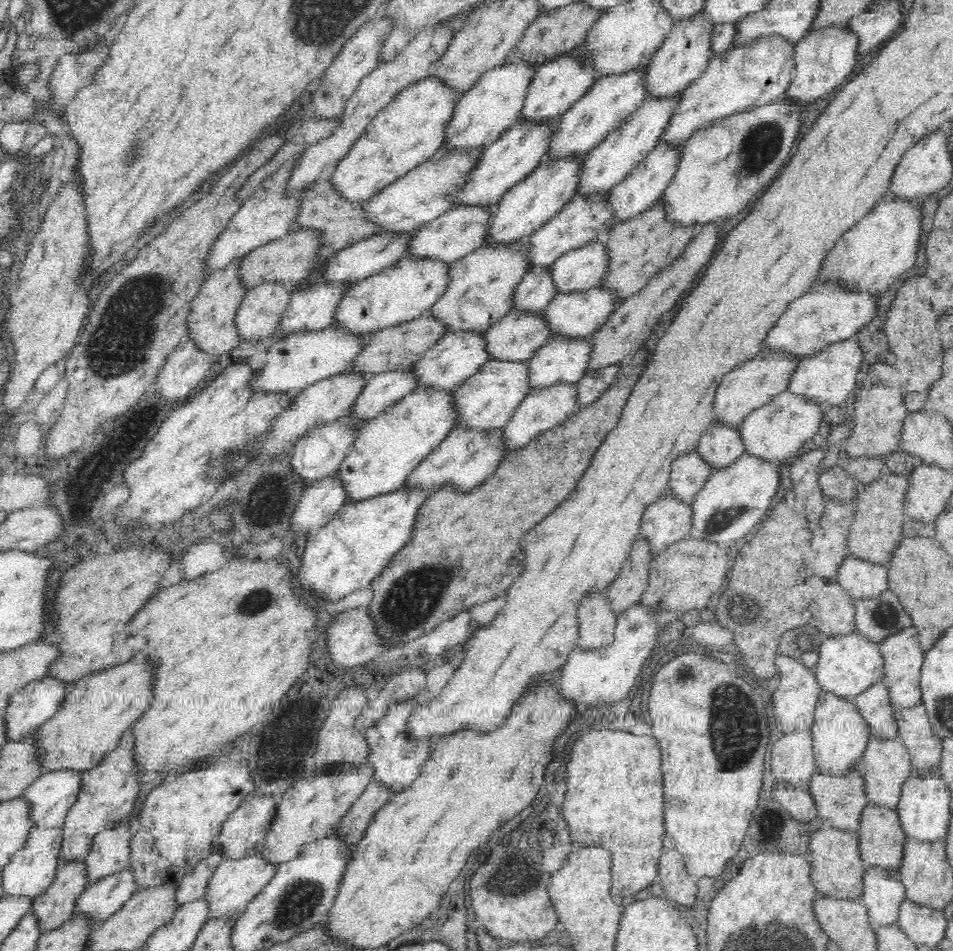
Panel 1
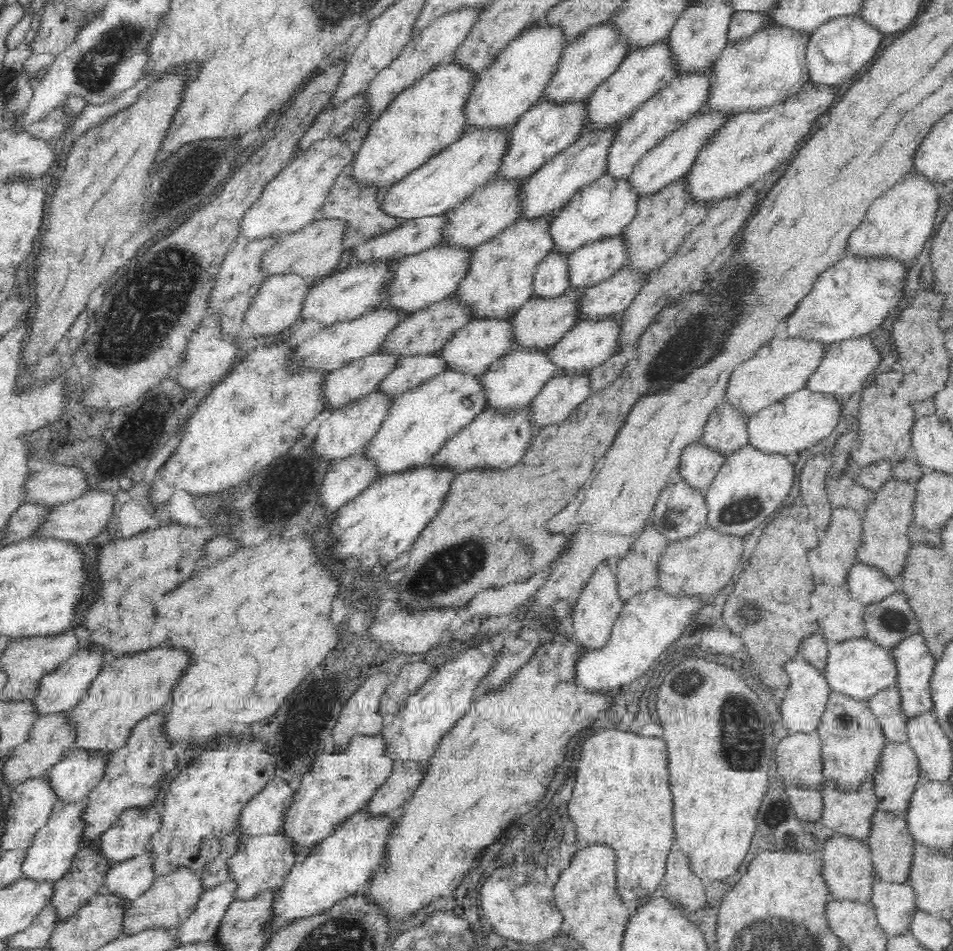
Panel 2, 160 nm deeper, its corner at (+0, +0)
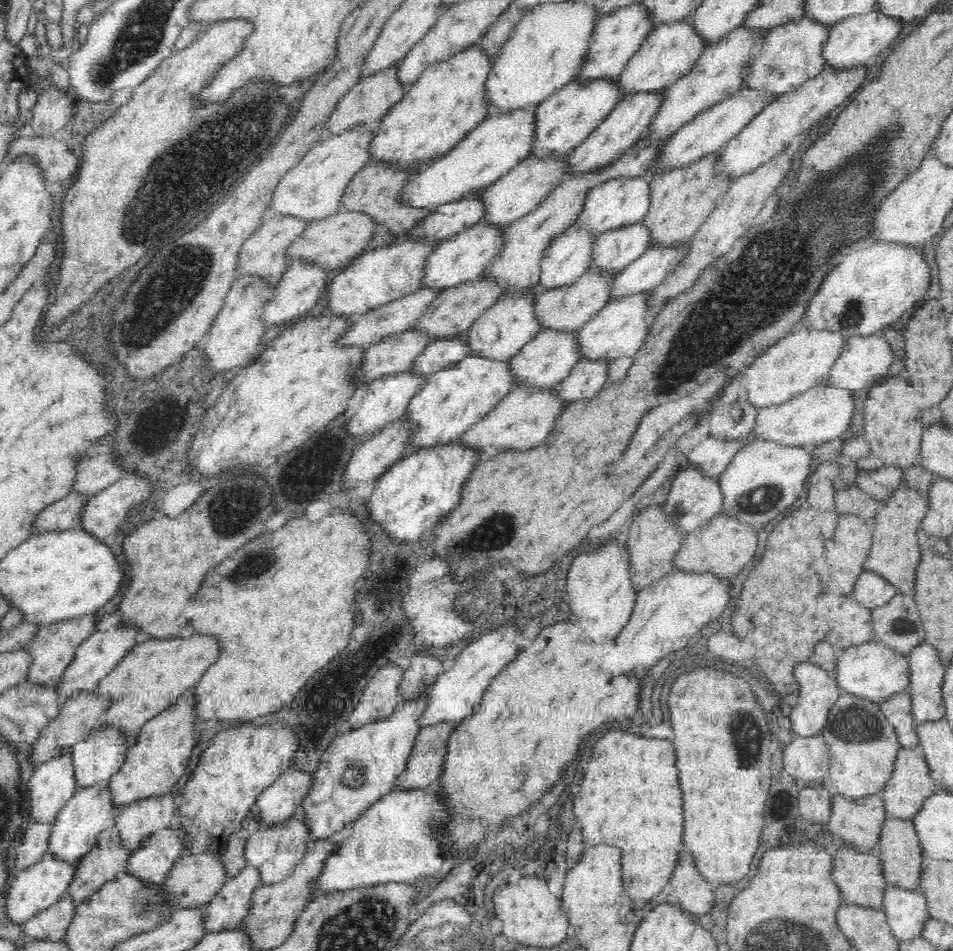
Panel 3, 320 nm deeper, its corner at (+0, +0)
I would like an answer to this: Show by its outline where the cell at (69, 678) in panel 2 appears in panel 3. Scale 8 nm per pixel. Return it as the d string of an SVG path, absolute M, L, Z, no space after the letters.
M112 626L108 630L94 631L77 648L74 659L70 662L68 668L62 672L60 682L55 686L57 700L63 702L72 698L72 696L76 696L76 694L96 690L98 684L116 668L116 664L140 641L142 641L140 634L137 634L131 628L124 629L121 626Z

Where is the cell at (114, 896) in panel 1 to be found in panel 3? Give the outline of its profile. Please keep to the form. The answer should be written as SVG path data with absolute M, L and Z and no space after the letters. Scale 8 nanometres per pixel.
M170 828L151 834L143 845L127 856L124 873L143 886L159 884L181 854L181 833Z

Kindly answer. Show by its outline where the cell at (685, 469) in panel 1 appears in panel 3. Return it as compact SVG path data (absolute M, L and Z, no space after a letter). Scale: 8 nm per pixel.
M707 435L685 455L690 464L689 468L693 467L706 478L715 480L726 470L738 450L753 438L754 436L751 435L726 442Z

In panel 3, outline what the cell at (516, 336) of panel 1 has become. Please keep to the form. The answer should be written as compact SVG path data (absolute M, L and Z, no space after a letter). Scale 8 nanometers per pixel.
M589 269L572 284L537 292L536 298L533 298L533 313L540 330L570 333L577 331L608 303L611 279L611 275L593 272Z

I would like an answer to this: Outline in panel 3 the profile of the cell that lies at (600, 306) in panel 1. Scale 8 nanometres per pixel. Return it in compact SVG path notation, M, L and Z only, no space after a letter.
M687 243L676 249L648 248L634 262L612 276L608 289L608 303L634 294L648 293L682 257L685 257L687 248Z

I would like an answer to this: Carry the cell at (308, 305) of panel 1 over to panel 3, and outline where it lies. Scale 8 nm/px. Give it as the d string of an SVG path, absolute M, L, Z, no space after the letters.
M388 241L376 242L372 247L353 259L347 267L331 274L326 284L326 309L319 309L320 315L352 319L376 307L396 301L418 289L421 268L430 251L438 242Z

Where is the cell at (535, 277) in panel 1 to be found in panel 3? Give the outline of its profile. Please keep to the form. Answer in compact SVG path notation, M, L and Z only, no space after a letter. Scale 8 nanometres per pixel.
M572 226L552 241L540 263L541 288L548 291L576 282L589 270L589 252L596 238Z

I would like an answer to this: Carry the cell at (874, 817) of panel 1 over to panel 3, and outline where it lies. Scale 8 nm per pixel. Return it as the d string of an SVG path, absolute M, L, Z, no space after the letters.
M886 816L876 844L875 853L881 860L881 873L888 886L908 890L918 888L923 852L912 820L899 820L892 816Z

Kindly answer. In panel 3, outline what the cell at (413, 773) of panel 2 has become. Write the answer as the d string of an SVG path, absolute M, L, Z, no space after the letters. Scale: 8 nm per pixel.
M436 725L420 729L405 762L405 769L394 779L393 791L424 791L433 787L441 773L446 743L454 726Z

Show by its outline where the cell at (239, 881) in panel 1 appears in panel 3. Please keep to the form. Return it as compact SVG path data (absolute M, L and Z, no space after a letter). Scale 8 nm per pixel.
M299 812L288 818L287 821L280 822L270 827L262 827L253 834L245 834L244 858L252 869L257 869L259 873L259 886L271 885L284 880L292 871L300 858L306 854L307 844L310 838L307 828Z

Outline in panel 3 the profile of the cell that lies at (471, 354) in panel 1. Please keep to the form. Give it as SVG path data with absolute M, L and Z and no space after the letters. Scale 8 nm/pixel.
M532 292L531 294L518 294L513 298L500 298L494 306L484 311L463 334L463 343L469 349L469 355L484 360L507 362L511 356L518 354L520 348L540 331L533 313L533 298L536 298L536 294L537 292Z

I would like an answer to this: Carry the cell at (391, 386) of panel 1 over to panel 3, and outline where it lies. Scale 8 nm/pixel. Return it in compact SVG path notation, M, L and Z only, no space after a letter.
M464 336L448 338L446 340L432 341L412 361L409 372L417 378L425 378L440 370L444 370L464 357L469 356L469 349L463 343Z

